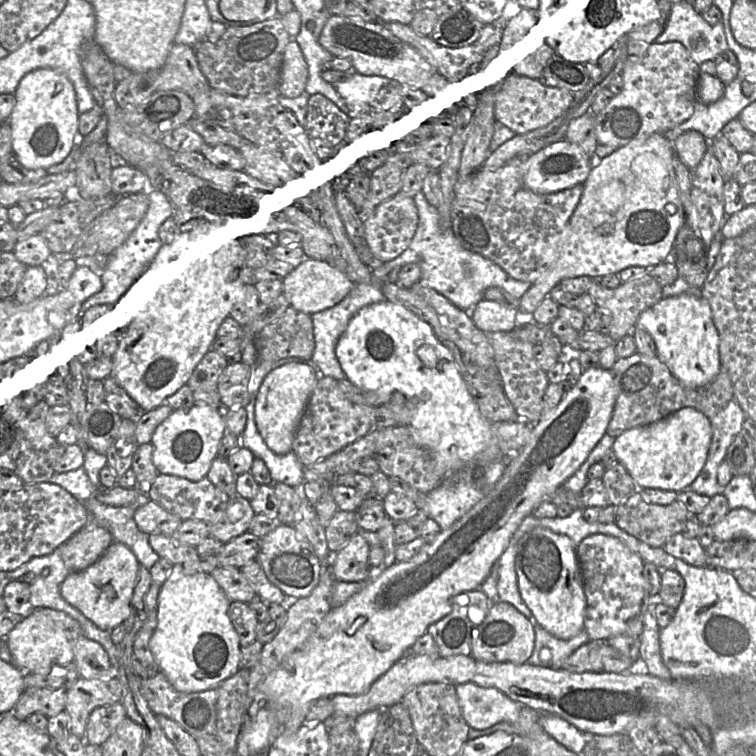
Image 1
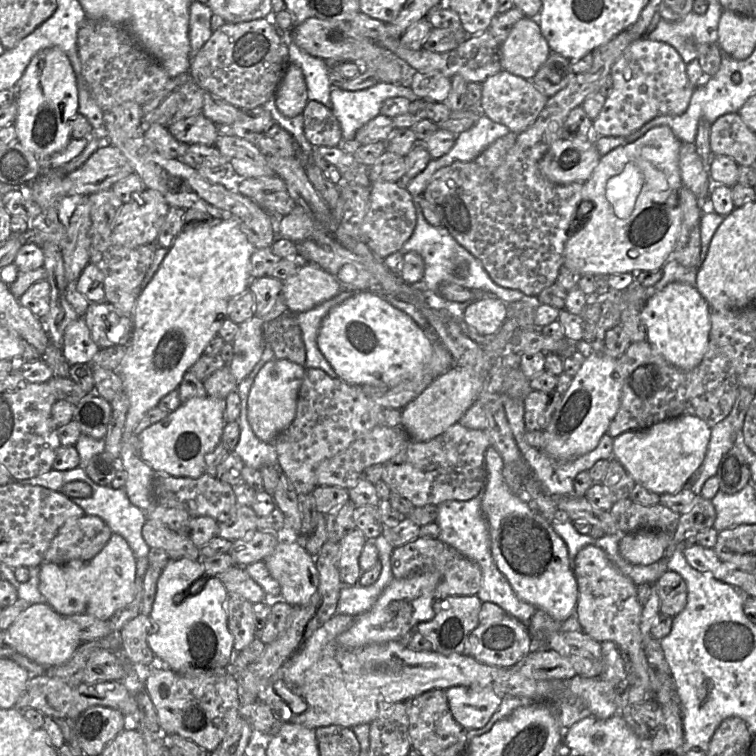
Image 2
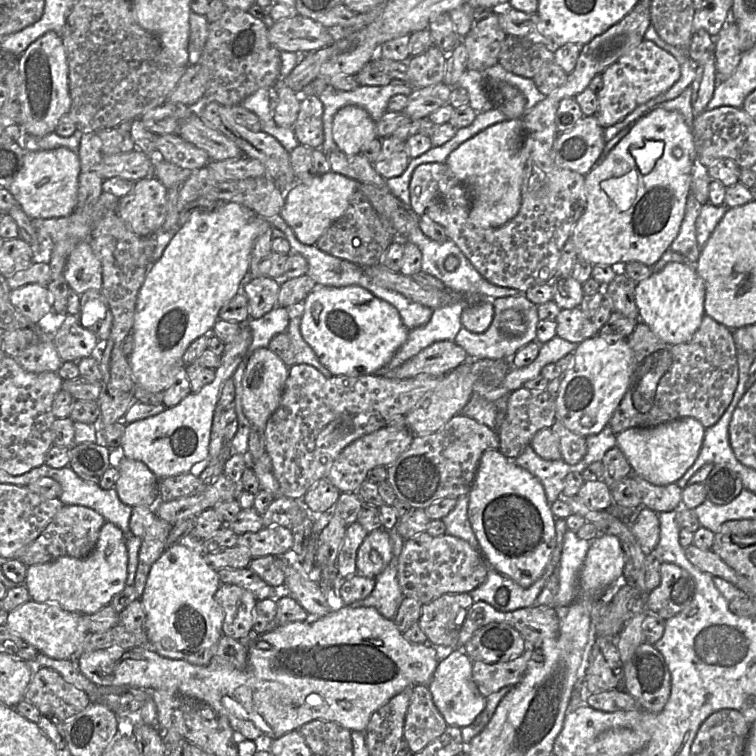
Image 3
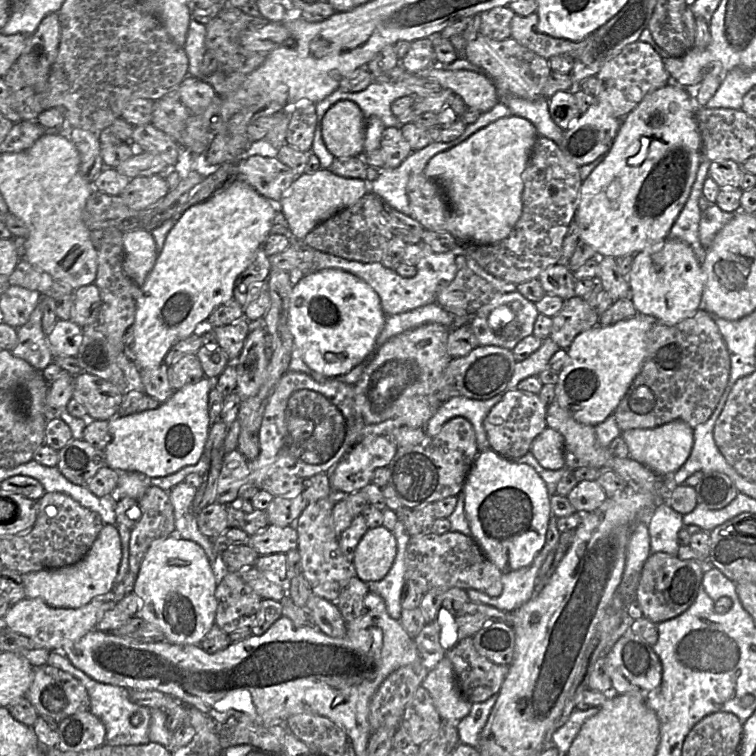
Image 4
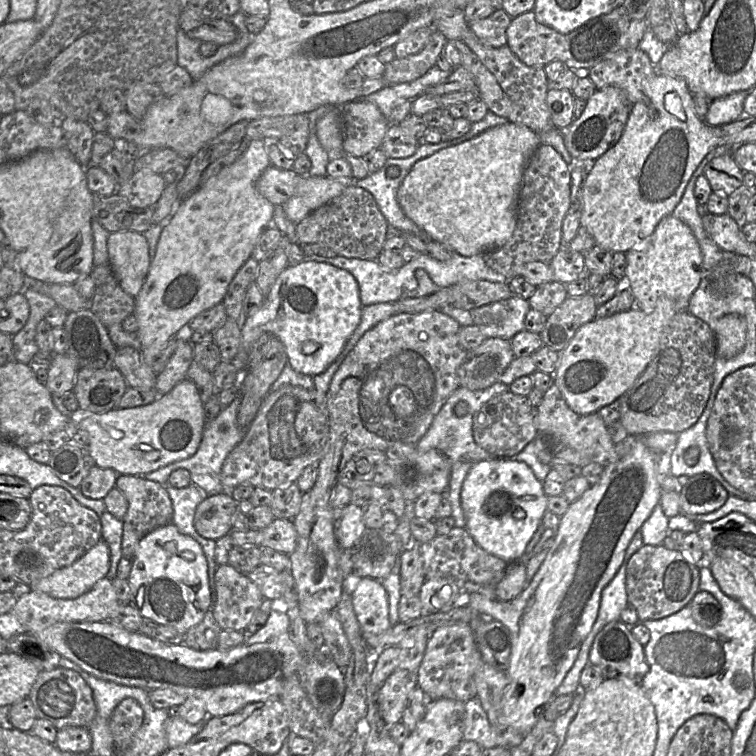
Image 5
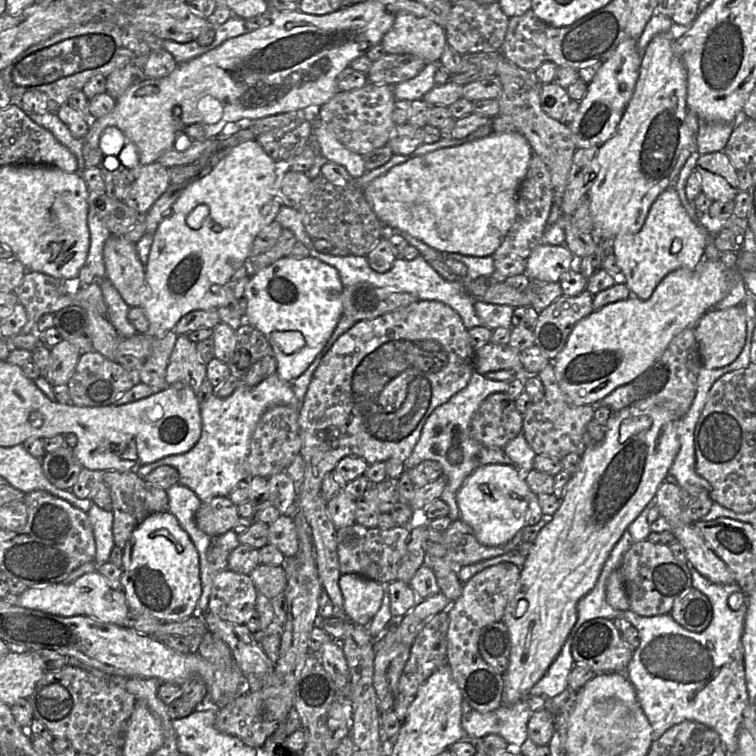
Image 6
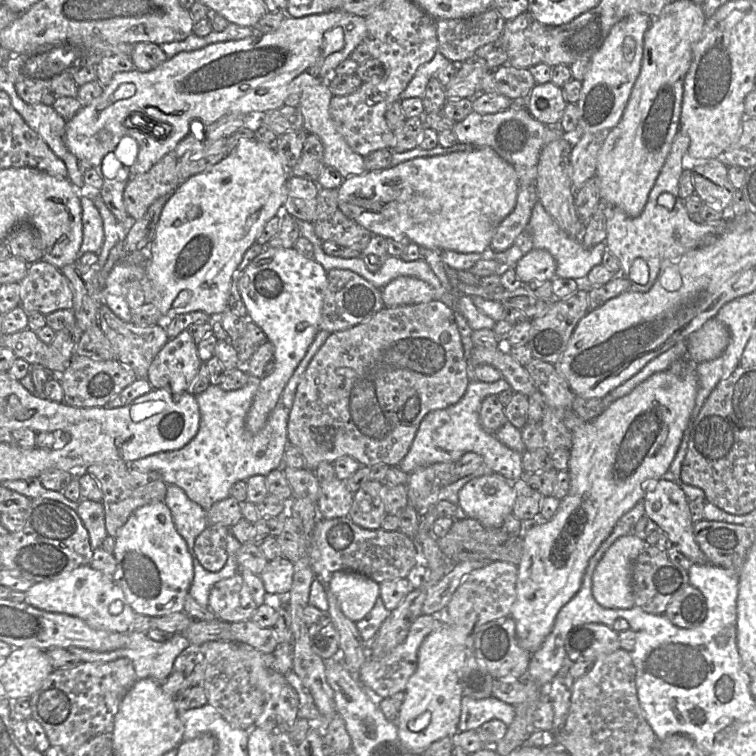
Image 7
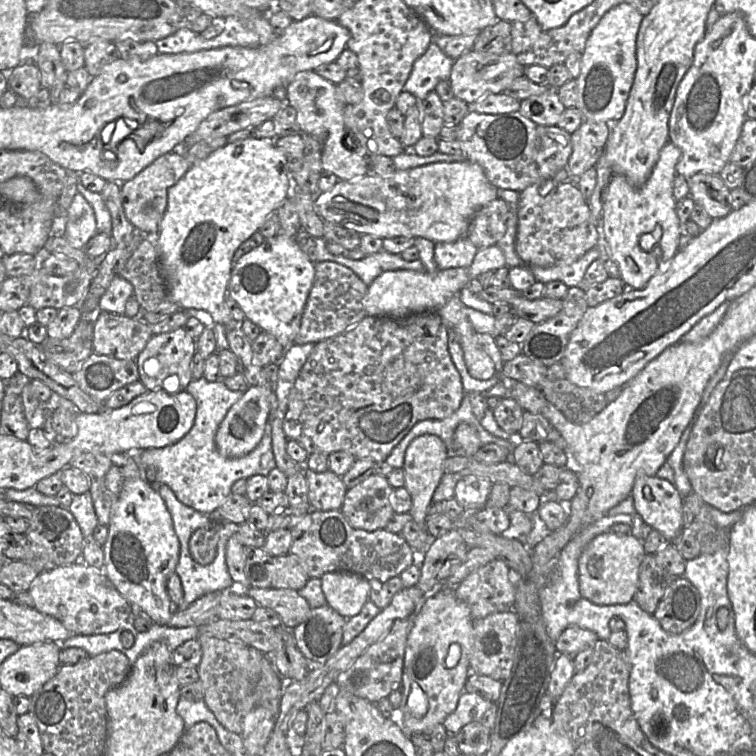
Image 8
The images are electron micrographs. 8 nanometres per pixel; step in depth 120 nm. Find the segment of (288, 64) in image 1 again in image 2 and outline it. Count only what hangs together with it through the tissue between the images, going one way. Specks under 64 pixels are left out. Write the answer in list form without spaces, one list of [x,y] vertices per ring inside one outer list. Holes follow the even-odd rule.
[[[288,65],[274,99],[282,115],[292,118],[302,114],[309,99],[305,77],[298,65]]]

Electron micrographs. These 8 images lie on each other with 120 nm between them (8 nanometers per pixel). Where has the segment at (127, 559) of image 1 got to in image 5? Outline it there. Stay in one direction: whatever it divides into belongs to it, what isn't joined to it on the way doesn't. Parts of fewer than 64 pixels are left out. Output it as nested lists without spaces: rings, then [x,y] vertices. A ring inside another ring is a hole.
[[[101,539],[71,565],[60,568],[29,586],[30,589],[40,590],[53,598],[74,599],[106,577],[109,568],[109,546]]]

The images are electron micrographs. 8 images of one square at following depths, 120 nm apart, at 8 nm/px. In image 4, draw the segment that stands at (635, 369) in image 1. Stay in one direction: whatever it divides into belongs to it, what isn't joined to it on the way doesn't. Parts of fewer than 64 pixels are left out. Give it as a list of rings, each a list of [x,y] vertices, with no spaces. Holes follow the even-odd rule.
[[[699,309],[693,317],[686,318],[674,325],[667,325],[656,321],[647,333],[646,346],[647,357],[643,366],[614,411],[619,429],[622,432],[630,429],[650,429],[676,420],[684,421],[692,428],[695,428],[697,425],[706,422],[711,417],[726,389],[731,370],[731,360],[727,345],[712,315],[704,309]]]

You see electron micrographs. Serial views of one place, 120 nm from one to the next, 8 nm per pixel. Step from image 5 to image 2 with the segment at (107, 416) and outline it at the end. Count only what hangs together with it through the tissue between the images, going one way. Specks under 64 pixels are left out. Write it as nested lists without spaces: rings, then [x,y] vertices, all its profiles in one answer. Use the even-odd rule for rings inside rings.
[[[258,316],[238,324],[239,329],[232,342],[233,358],[228,365],[238,382],[252,372],[262,357],[265,348],[263,324]],[[192,397],[137,435],[139,454],[157,475],[198,478],[206,471],[207,456],[222,441],[227,421],[225,399]]]

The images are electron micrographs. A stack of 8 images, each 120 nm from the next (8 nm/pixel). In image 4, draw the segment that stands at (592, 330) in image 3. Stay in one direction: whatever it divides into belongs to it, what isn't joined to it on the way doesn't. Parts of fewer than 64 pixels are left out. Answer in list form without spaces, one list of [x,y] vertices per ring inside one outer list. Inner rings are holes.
[[[575,295],[564,301],[552,321],[549,338],[560,348],[567,349],[578,334],[598,325],[599,316],[583,297]]]

